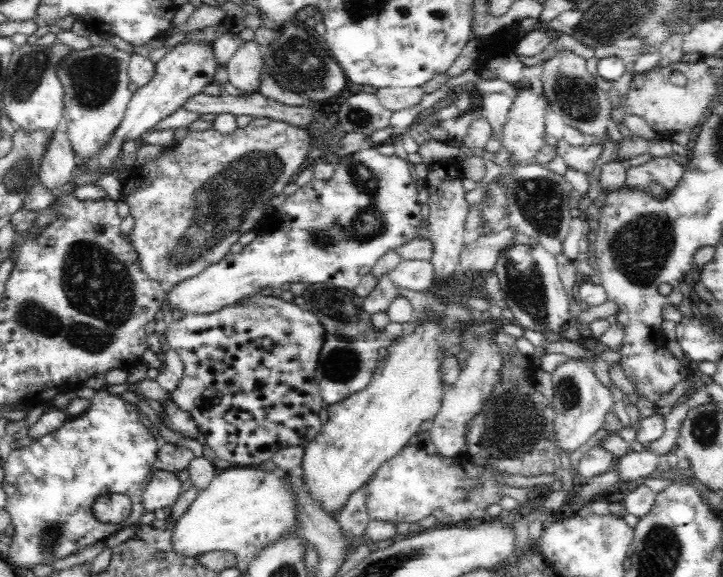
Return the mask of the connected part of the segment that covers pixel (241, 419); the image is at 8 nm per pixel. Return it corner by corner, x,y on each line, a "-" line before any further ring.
258,292
256,296
249,297
235,303
232,307
222,308
212,314
184,314
182,318
173,320
167,325
164,332
166,335
166,346
174,349
182,359
184,372
178,382
178,386
169,394
171,401
180,410
185,410
197,424
200,433
204,434
206,444
214,450
218,458
228,460
232,467
252,467
257,468
262,462
271,460
272,456
280,449
287,446
302,446
304,449
309,442
314,440
319,430
322,430
322,420
320,420
320,410
325,406
321,392
316,383
315,370
319,362
319,352
325,341
325,328
323,324
303,306
297,306
293,302
285,302
282,298
275,298
272,295
264,297

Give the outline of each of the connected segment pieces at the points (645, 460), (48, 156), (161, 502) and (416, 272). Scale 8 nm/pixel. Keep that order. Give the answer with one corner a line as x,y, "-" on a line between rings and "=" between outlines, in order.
648,446
641,452
632,452
616,459
614,467
620,473
622,482
634,482
638,478
647,478
656,467
664,464
665,456
648,451
=
54,130
40,165
39,179
42,184
54,193
64,189
77,165
78,157
73,152
68,133
=
160,469
153,472
142,496
145,512
167,512
181,494
181,484
182,481
176,473
=
431,259
401,260
388,274
396,288
428,293
434,286
434,267

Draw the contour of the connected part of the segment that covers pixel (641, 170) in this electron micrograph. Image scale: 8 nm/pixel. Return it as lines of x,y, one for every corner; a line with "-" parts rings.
671,156
666,158
654,158
641,166
628,166
624,186
632,189
633,185
646,187
651,181
655,180
667,191
671,191
680,182
685,172
686,166
675,162

